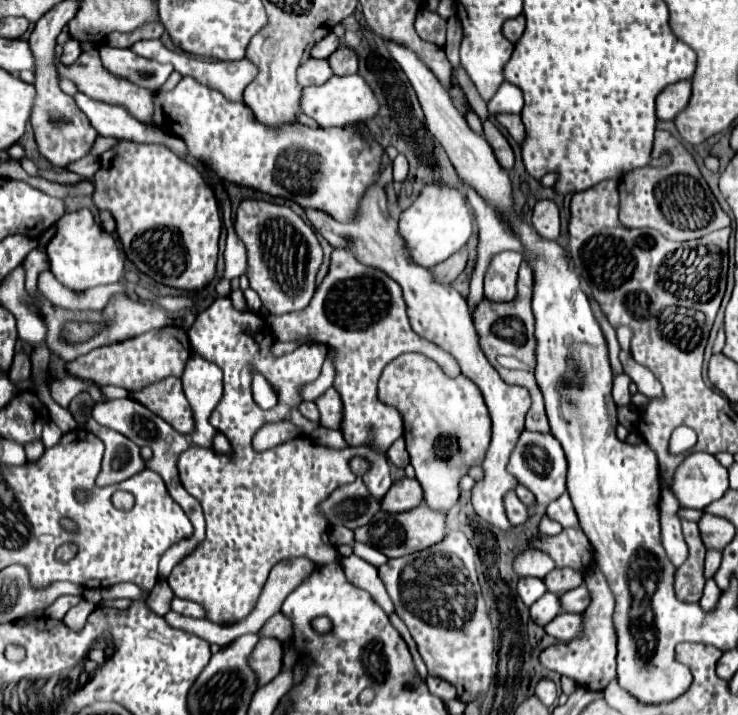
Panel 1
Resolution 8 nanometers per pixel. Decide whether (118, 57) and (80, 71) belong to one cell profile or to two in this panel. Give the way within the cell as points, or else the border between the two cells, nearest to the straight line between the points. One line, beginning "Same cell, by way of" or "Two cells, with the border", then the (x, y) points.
Two cells, with the border (98, 48), (101, 62), (106, 71), (112, 72), (115, 76), (120, 76), (122, 79), (130, 80), (130, 83), (144, 88)

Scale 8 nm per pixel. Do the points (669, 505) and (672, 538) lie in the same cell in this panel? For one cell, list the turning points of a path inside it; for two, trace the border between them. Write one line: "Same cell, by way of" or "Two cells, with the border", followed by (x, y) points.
Same cell, by way of (671, 538)

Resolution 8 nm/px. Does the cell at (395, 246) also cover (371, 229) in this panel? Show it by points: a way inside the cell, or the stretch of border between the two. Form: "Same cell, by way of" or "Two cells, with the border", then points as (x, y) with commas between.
Same cell, by way of (382, 239)

